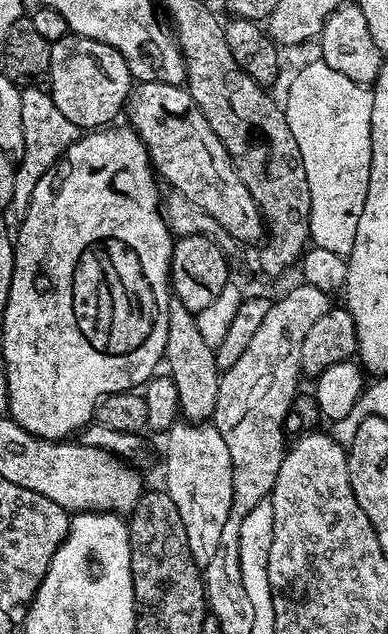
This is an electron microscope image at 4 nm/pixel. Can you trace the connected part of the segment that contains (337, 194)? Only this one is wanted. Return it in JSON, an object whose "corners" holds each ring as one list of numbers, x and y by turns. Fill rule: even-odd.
{"corners":[[314,58,311,64,304,65,291,78,284,111,288,130,292,130,292,138,296,138,296,146,300,146,300,158,304,158,304,174,308,174,308,194,312,194,310,240,313,247,349,257,356,242,356,226,364,210,364,194,368,194,372,91,367,85,357,84,339,71,332,70,321,58]]}

